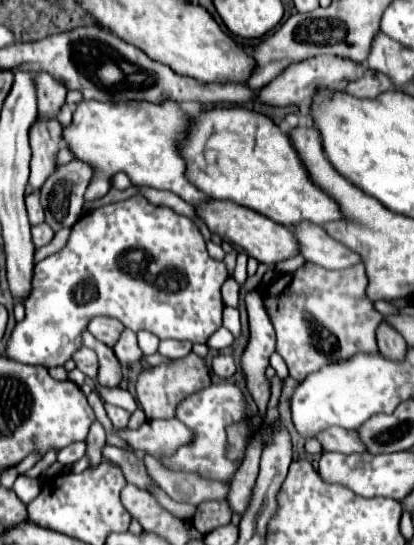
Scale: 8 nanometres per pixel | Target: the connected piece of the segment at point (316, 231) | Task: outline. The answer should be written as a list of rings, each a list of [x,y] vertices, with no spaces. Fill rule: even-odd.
[[[303,224],[303,228],[295,228],[295,236],[301,246],[301,256],[317,266],[343,270],[363,262],[357,252],[329,236],[323,228],[315,228],[313,224]]]

